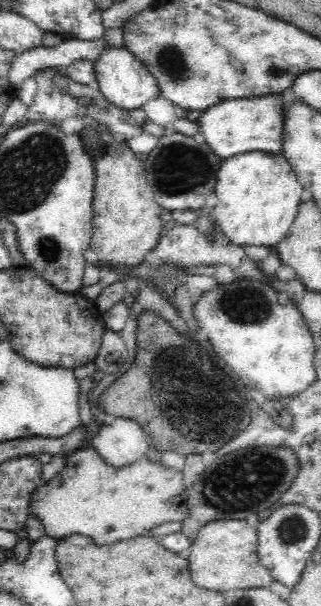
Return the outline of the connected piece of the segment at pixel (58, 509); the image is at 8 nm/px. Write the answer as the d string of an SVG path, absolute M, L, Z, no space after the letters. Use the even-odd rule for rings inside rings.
M80 448L66 457L66 465L50 480L44 480L30 494L29 514L38 518L44 526L45 535L61 539L69 534L82 534L93 538L97 546L115 544L143 536L155 526L167 522L183 522L189 516L187 489L181 470L167 467L161 460L153 461L147 455L137 458L127 466L111 466L92 448Z

